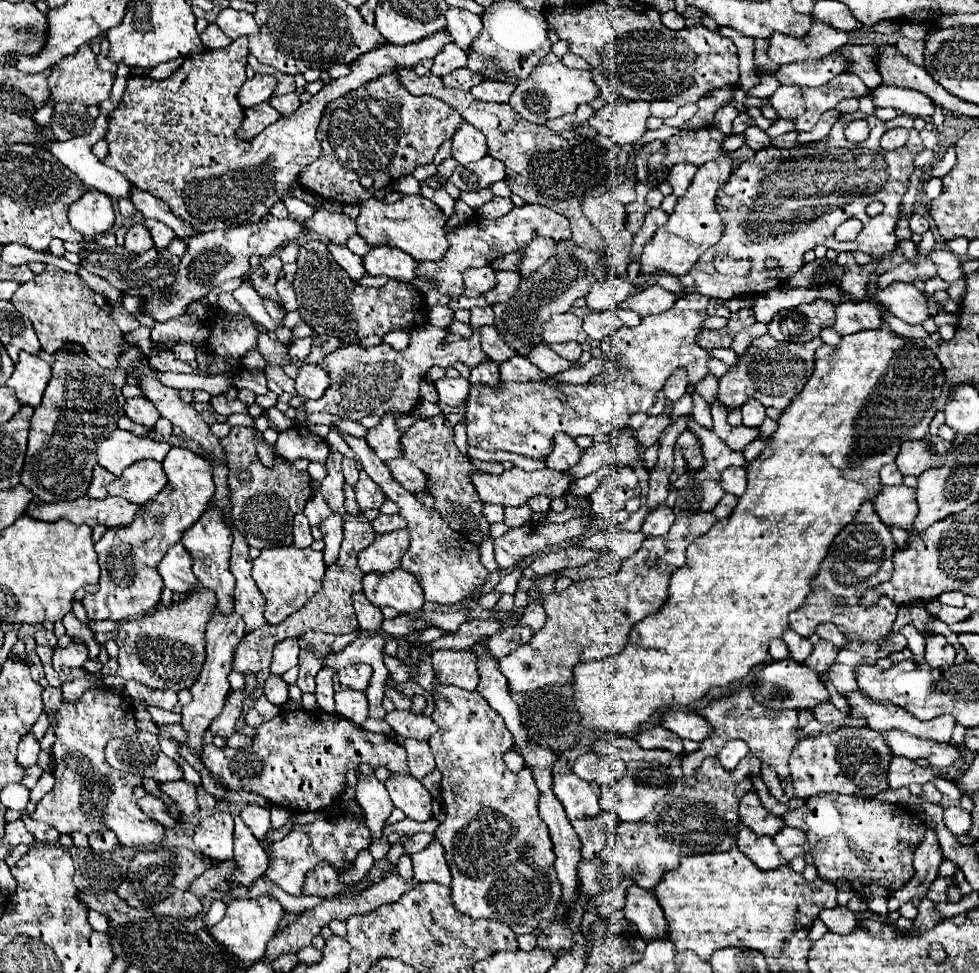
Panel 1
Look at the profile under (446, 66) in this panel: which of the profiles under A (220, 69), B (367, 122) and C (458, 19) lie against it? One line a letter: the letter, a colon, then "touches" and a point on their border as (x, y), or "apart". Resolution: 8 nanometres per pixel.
A: touches (441, 48)
B: apart
C: touches (460, 47)

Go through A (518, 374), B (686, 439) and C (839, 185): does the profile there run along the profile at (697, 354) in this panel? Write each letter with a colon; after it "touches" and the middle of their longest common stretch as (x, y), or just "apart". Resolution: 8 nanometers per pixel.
A: touches (522, 382)
B: apart
C: touches (696, 291)

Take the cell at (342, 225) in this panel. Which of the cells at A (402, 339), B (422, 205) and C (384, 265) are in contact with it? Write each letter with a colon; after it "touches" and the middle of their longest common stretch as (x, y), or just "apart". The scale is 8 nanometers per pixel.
A: apart
B: touches (356, 225)
C: apart

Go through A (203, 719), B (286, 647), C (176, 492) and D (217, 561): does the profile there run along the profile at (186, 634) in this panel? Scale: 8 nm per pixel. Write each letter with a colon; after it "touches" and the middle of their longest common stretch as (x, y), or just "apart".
A: touches (204, 648)
B: apart
C: touches (141, 616)
D: touches (211, 591)

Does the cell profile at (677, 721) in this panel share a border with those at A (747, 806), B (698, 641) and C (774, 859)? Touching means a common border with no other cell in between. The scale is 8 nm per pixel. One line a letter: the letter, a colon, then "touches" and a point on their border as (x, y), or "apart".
A: apart
B: touches (674, 707)
C: apart

